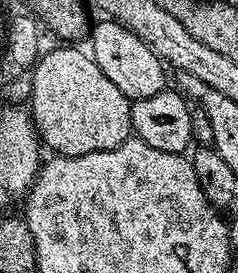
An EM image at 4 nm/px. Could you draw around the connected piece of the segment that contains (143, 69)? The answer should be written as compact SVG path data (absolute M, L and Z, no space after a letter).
M107 17L101 18L101 23L93 22L90 27L90 54L92 60L106 73L106 77L117 89L122 89L122 93L130 101L141 99L142 97L154 97L154 93L165 90L164 70L166 64L164 60L157 57L154 49L142 41L130 29L126 29L115 19Z

